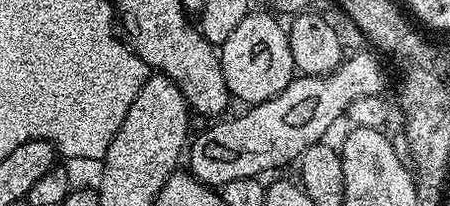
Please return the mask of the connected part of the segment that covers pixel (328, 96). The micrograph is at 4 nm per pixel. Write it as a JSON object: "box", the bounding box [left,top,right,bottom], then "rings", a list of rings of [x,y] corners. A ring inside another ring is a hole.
{"box":[188,52,386,187],"rings":[[[369,52],[354,53],[351,57],[349,54],[333,73],[324,77],[295,76],[278,97],[249,106],[245,110],[247,113],[231,121],[218,119],[207,124],[210,126],[189,142],[188,171],[200,183],[221,187],[224,183],[232,183],[232,179],[261,178],[262,173],[269,169],[282,169],[290,164],[293,166],[302,153],[321,142],[326,137],[325,133],[338,120],[343,120],[354,100],[383,92],[386,73],[378,62],[379,54]]]}

